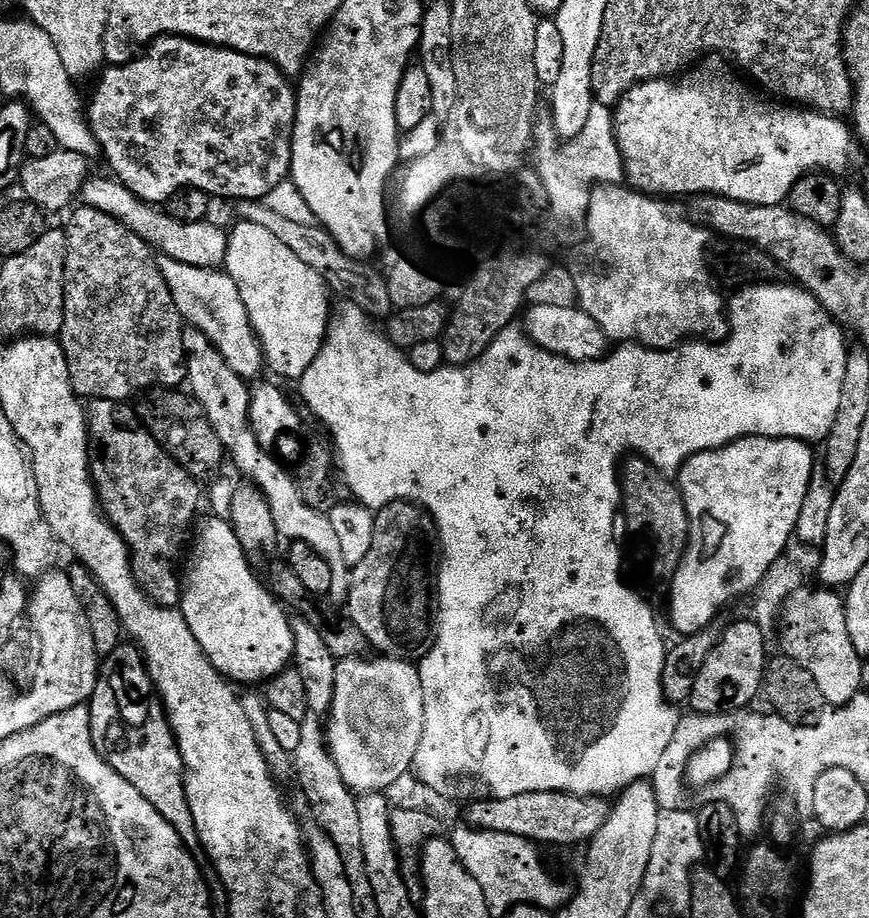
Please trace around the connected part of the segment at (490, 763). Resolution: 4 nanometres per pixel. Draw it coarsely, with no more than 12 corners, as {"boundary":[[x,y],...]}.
{"boundary":[[804,288],[728,339],[423,372],[344,302],[298,381],[436,524],[412,772],[619,793],[681,713],[618,469],[827,441]]}

